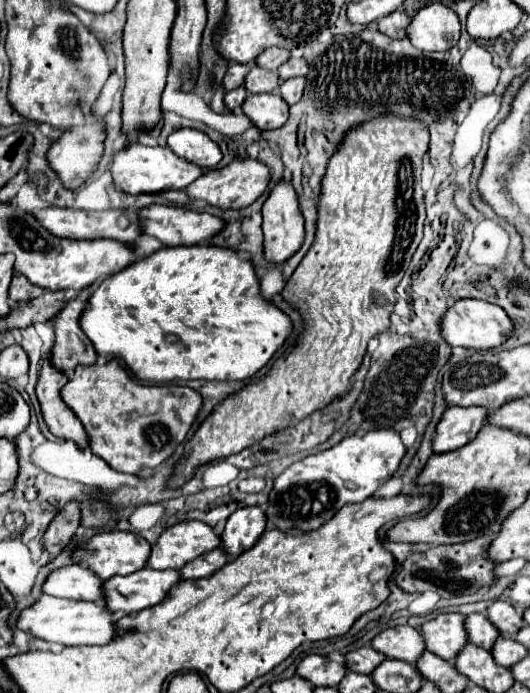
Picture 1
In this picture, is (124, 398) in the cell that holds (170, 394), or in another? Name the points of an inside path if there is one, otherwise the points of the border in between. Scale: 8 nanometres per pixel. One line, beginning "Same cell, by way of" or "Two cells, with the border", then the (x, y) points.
Same cell, by way of (127, 399)

